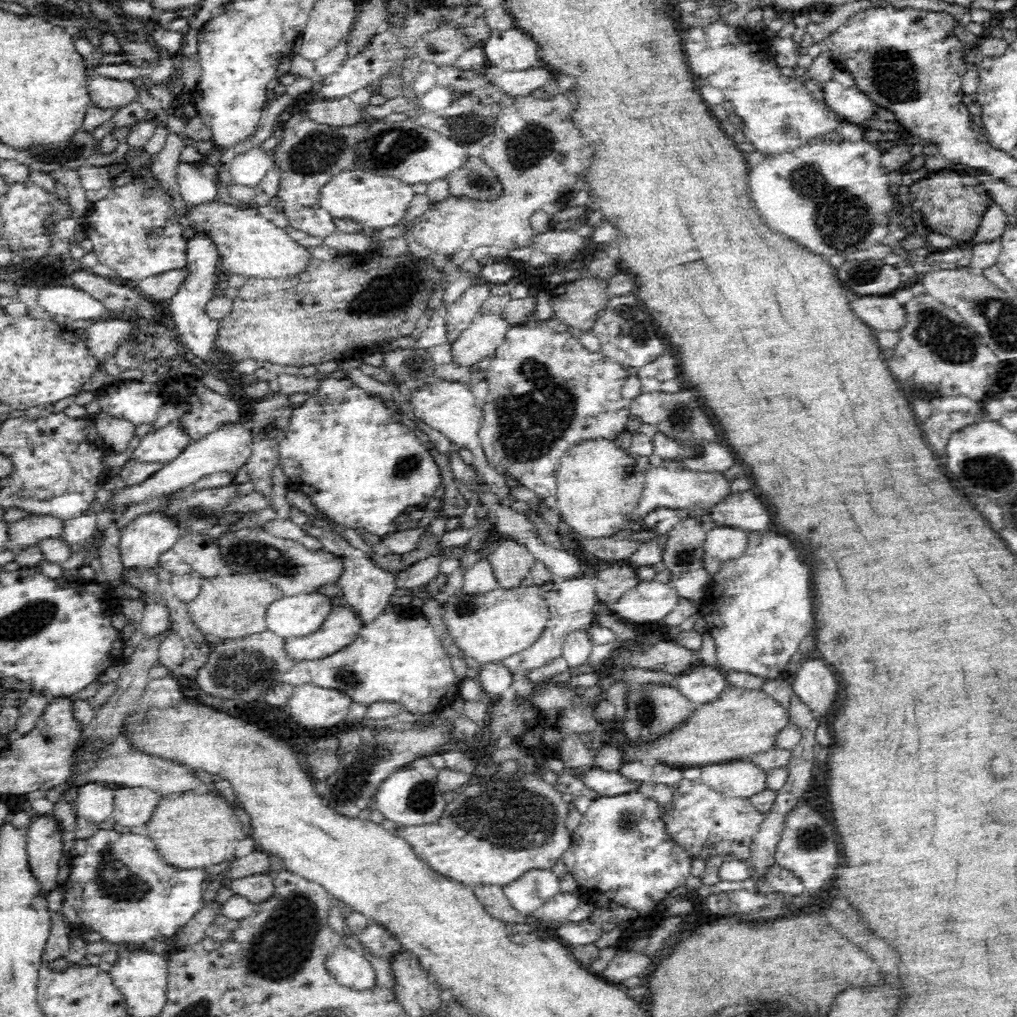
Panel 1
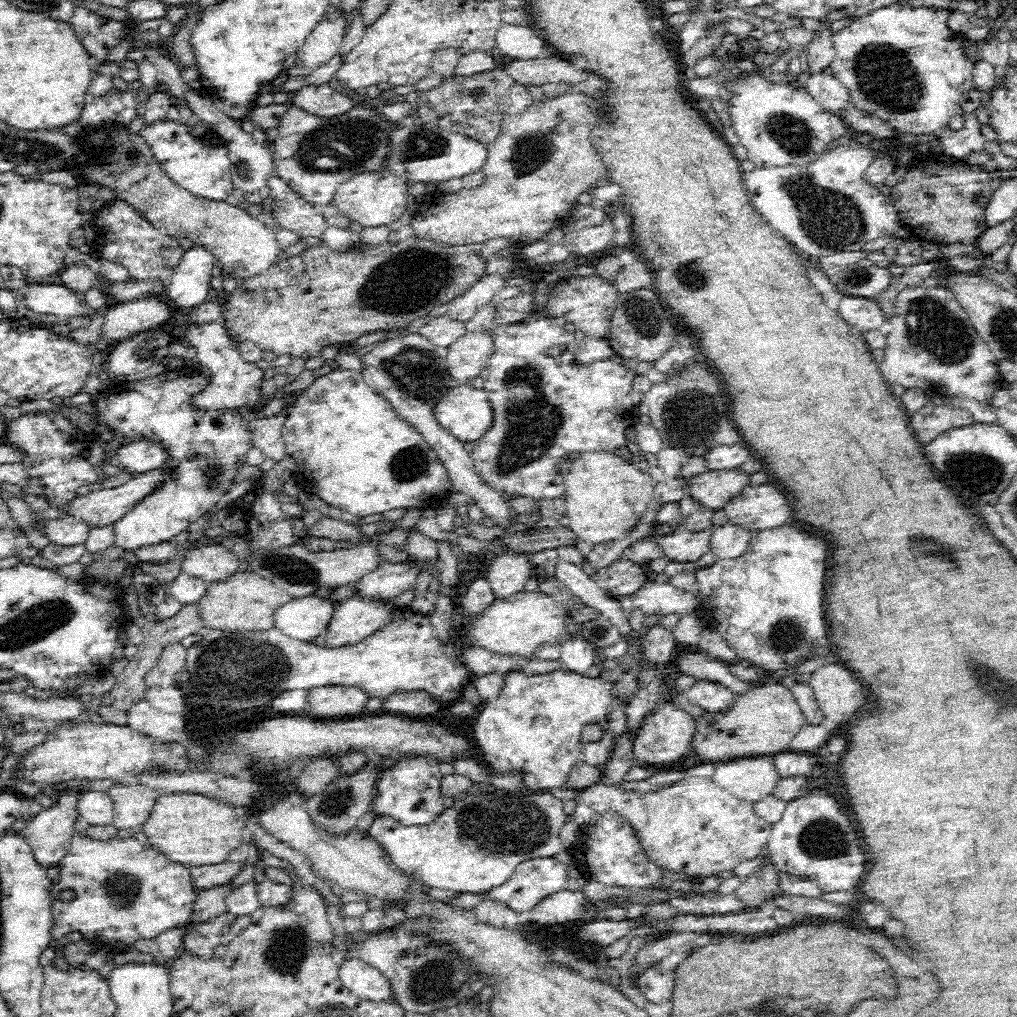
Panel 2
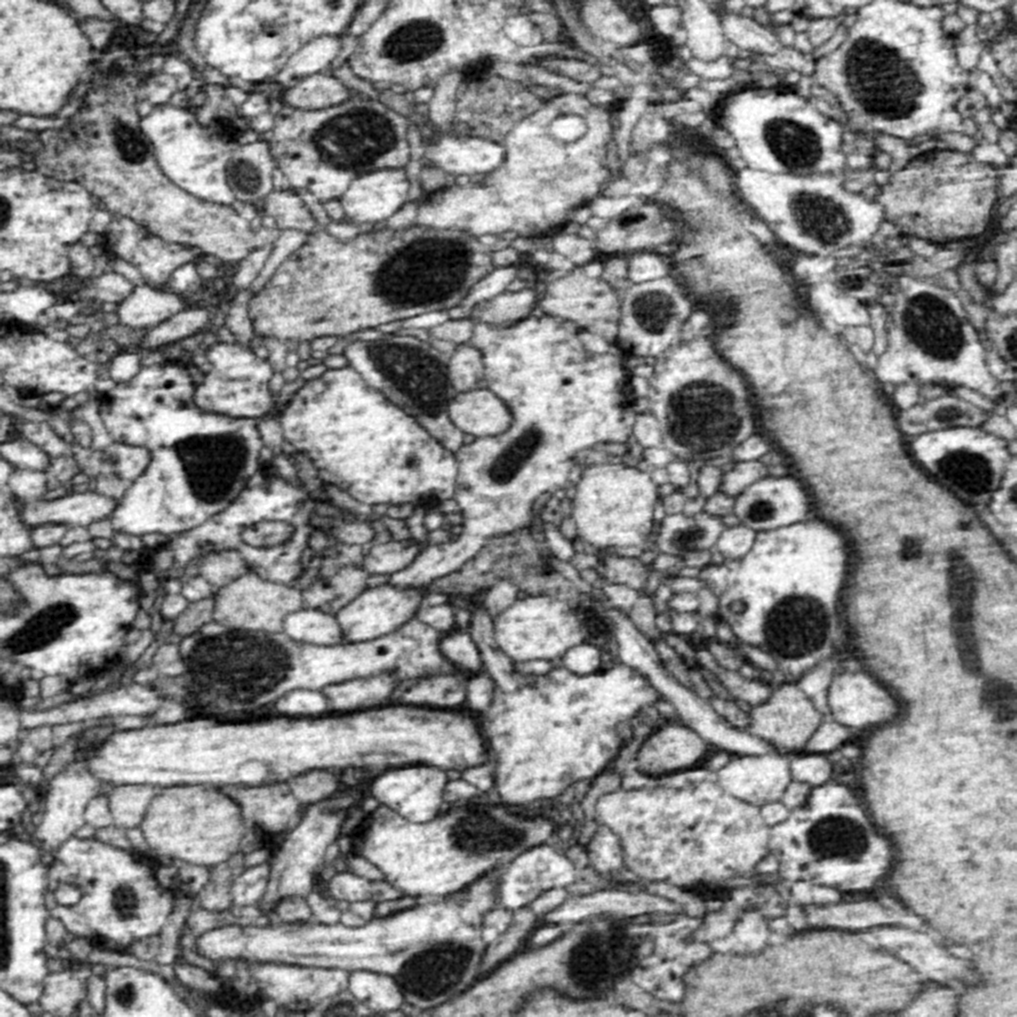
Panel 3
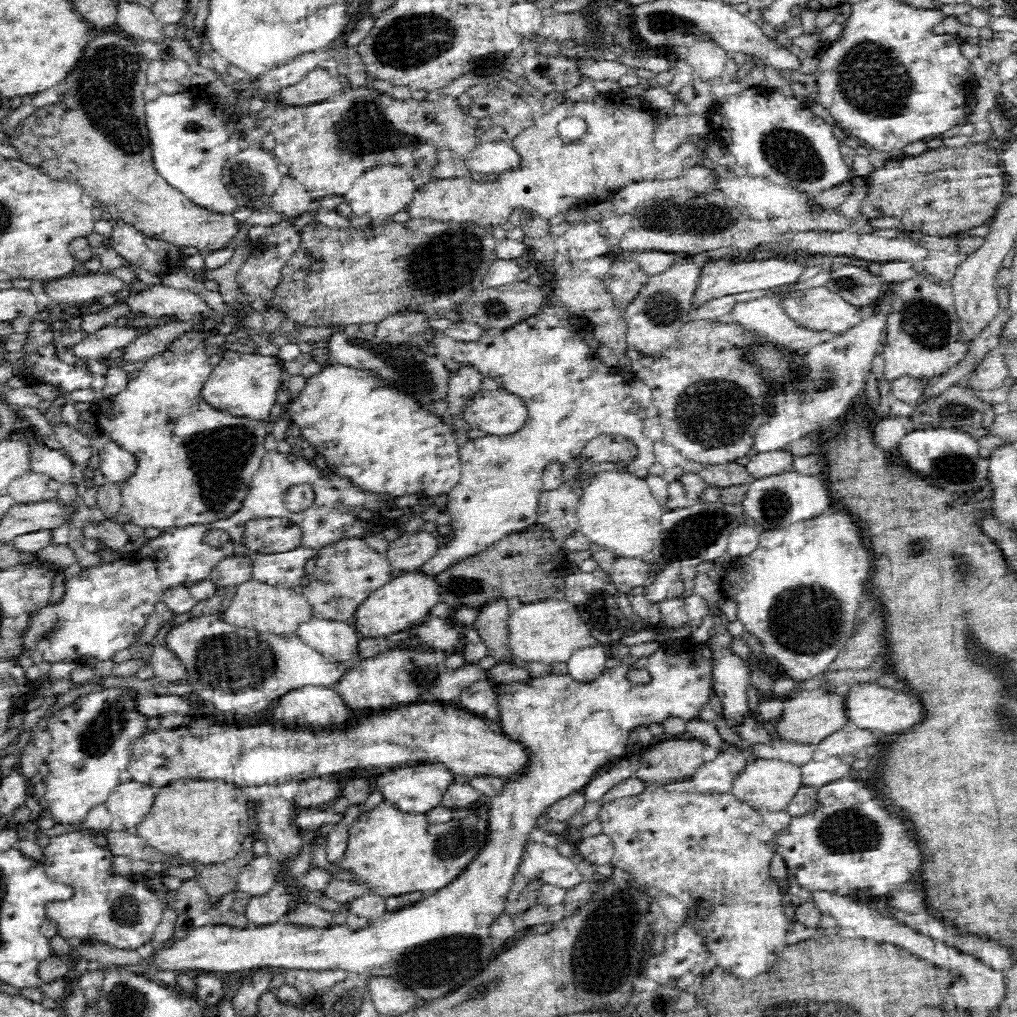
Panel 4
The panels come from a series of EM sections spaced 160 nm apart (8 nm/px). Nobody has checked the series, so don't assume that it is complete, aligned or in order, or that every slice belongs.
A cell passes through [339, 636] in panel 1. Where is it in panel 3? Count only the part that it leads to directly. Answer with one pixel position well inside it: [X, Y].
[377, 612]

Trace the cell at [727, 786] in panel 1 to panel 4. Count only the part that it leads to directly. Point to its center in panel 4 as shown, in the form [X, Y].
[769, 784]

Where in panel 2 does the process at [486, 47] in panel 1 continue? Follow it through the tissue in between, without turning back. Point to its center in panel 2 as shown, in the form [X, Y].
[515, 43]

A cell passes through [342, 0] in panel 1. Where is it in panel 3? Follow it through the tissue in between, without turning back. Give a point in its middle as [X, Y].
[315, 57]

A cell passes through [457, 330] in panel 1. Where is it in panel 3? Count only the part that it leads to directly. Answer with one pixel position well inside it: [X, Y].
[495, 283]

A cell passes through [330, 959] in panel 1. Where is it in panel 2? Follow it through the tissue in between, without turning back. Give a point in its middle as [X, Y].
[359, 978]

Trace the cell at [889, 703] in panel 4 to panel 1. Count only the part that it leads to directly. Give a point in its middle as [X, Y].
[814, 684]

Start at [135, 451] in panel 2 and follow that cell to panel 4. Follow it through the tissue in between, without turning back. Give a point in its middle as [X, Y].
[117, 464]

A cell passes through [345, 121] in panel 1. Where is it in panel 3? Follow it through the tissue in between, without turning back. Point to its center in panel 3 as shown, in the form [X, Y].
[316, 92]

